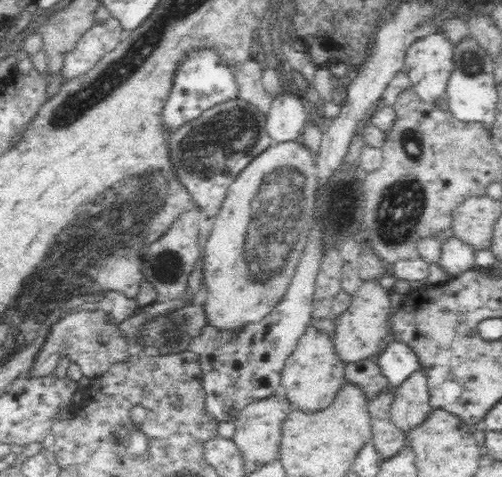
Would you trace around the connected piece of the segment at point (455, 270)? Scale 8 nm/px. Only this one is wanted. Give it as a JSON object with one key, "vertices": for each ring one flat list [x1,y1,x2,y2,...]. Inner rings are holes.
{"vertices":[[451,237,443,243,440,266,445,276,455,276,465,269,475,266,476,247]]}

